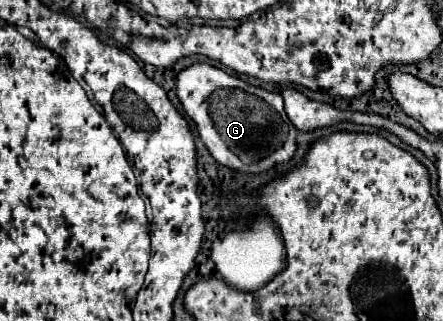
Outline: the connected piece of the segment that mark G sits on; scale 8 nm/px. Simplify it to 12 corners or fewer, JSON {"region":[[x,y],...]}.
{"region":[[217,67],[177,75],[213,159],[265,173],[291,161],[283,97]]}

